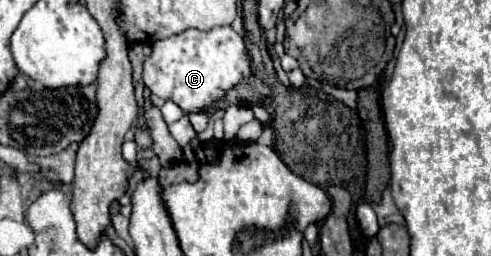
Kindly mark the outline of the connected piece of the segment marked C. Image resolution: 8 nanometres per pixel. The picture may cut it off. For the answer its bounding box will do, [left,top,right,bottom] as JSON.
[143,27,251,113]

